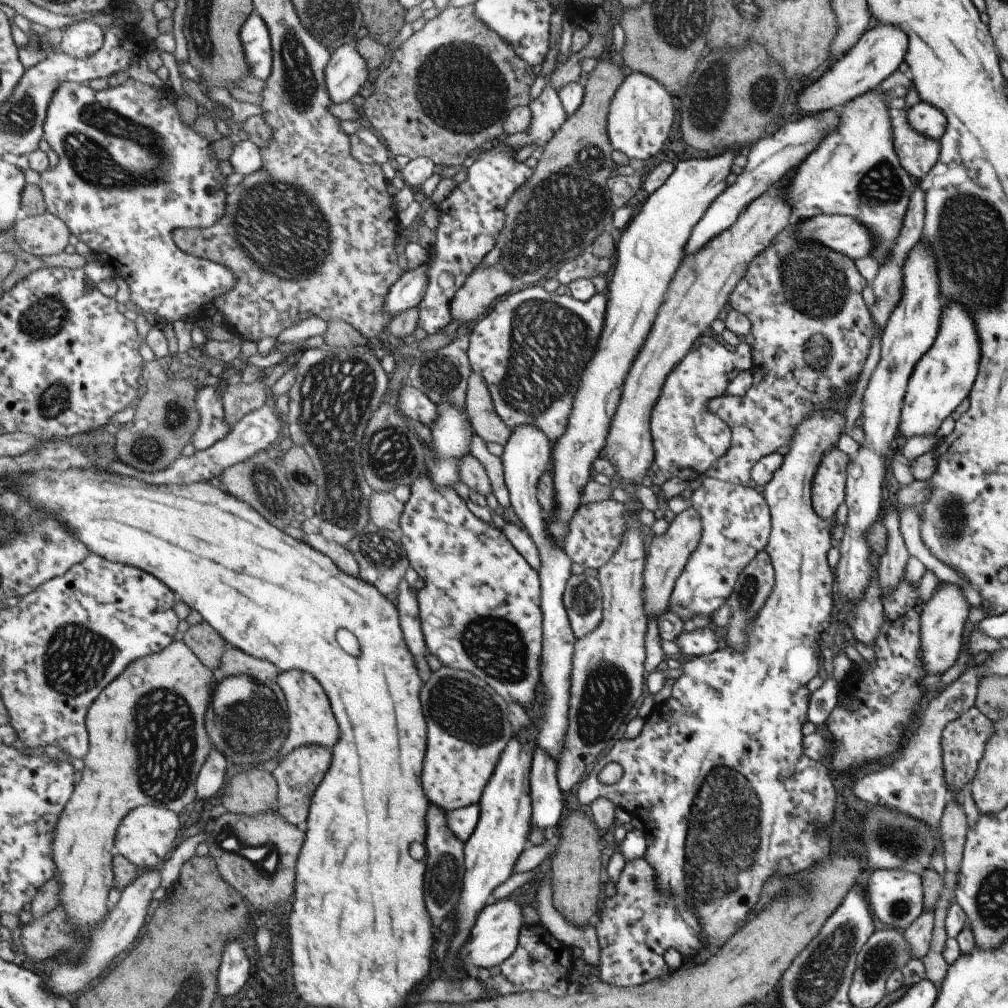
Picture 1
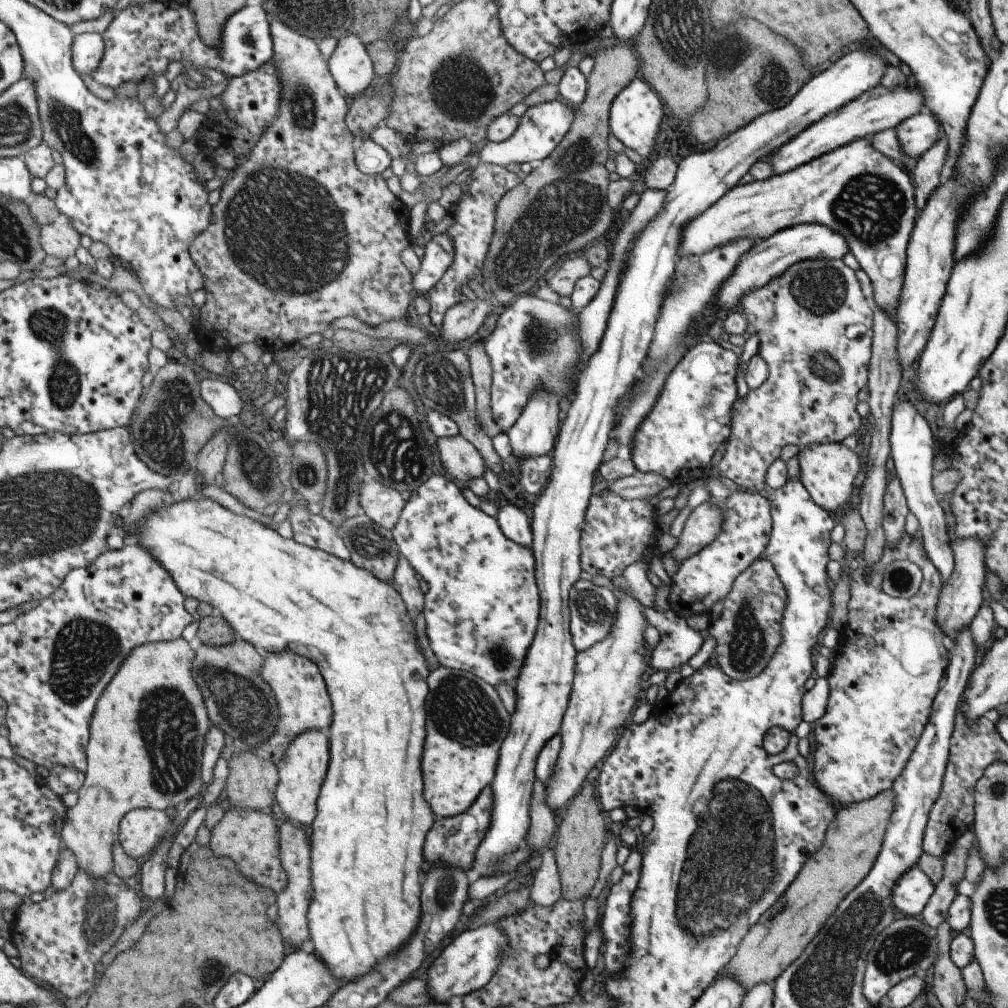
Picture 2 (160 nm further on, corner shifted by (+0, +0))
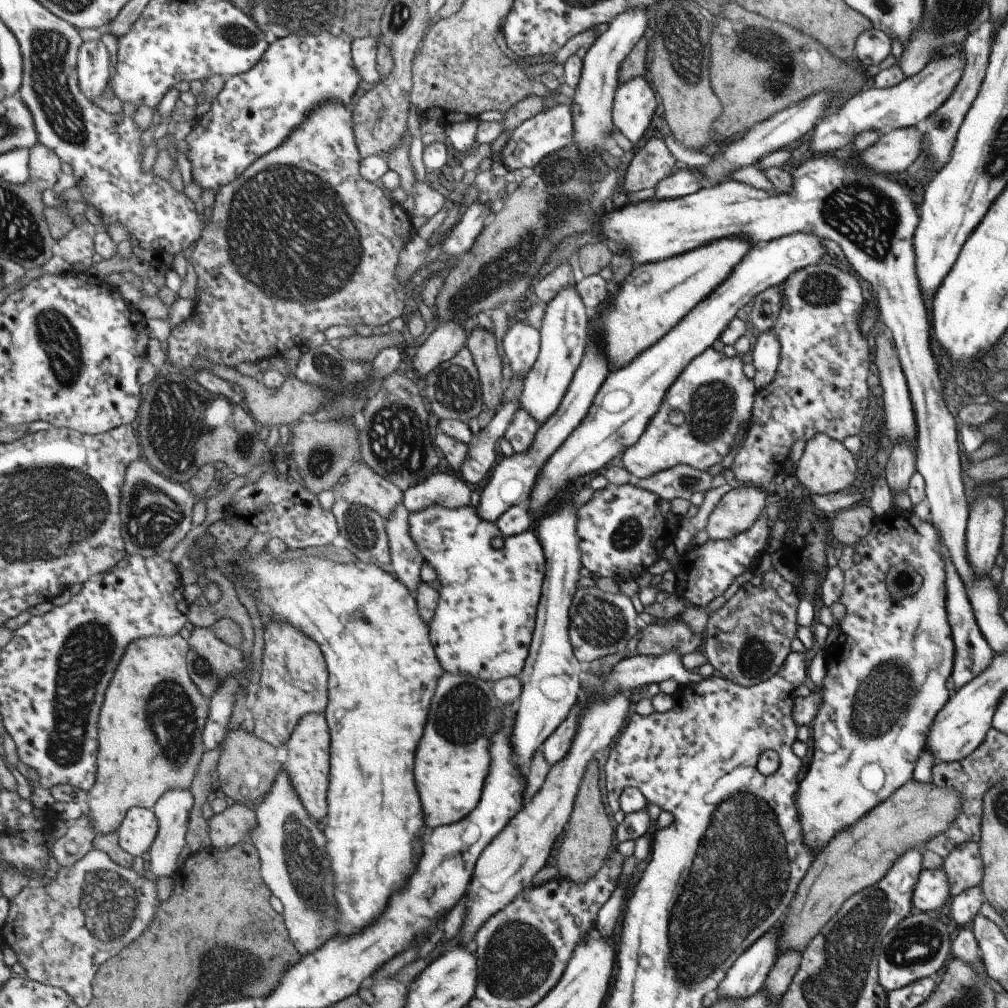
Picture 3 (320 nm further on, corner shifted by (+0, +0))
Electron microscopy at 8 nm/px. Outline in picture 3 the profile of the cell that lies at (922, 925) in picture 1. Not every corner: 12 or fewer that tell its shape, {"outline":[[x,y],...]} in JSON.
{"outline":[[977,843],[957,846],[941,869],[950,882],[948,901],[979,886]]}

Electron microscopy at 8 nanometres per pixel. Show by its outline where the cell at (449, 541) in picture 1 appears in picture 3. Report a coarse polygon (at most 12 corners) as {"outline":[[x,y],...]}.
{"outline":[[471,505],[411,513],[441,585],[445,670],[499,681],[530,657],[537,534]]}

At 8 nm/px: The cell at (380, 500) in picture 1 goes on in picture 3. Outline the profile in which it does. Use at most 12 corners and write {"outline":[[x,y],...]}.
{"outline":[[365,463],[335,491],[385,521],[404,491]]}

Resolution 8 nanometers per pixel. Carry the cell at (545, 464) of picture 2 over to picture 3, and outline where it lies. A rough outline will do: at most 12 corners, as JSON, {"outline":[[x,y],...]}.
{"outline":[[523,406],[504,438],[515,453],[526,453],[540,422]]}

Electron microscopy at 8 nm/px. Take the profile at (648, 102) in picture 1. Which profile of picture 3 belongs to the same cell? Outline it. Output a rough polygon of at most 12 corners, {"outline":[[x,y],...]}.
{"outline":[[643,77],[618,86],[611,124],[635,145],[655,112]]}

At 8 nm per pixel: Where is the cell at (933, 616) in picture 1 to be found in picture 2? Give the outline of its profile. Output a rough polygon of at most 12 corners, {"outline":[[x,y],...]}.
{"outline":[[951,538],[933,622],[947,652],[982,602],[983,542]]}

